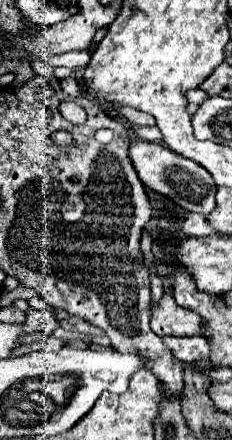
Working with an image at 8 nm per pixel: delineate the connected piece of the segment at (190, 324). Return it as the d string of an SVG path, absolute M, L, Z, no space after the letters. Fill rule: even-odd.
M164 293L158 303L150 303L152 307L152 331L162 335L174 335L174 337L190 337L200 335L204 331L202 317L198 313L188 311L180 305L176 305L172 293Z

